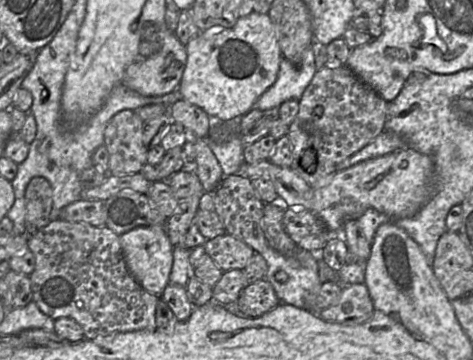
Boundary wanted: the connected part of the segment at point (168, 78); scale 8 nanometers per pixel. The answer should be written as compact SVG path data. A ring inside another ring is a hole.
M167 26L159 29L161 50L149 57L138 58L125 70L124 86L143 96L161 96L178 88L187 61L186 46L182 44Z

